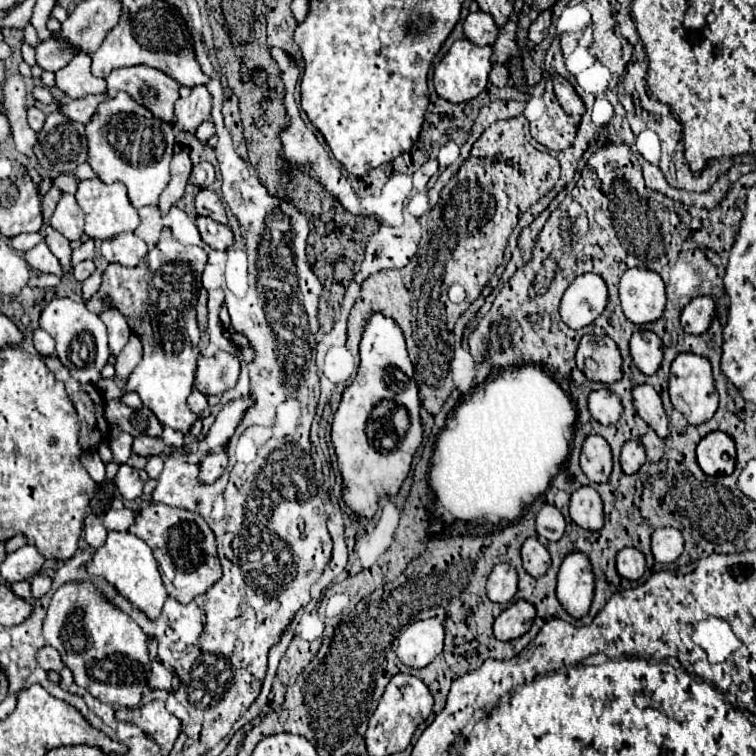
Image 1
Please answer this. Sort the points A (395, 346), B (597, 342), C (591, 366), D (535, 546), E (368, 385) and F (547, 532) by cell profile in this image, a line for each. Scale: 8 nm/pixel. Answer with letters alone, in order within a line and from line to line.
A E
B C
D
F

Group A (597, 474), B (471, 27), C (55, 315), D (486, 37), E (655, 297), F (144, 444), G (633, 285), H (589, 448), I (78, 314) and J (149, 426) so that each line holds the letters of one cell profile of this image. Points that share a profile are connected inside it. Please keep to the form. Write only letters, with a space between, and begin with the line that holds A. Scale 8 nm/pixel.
A H
B D
C I
E G
F
J

